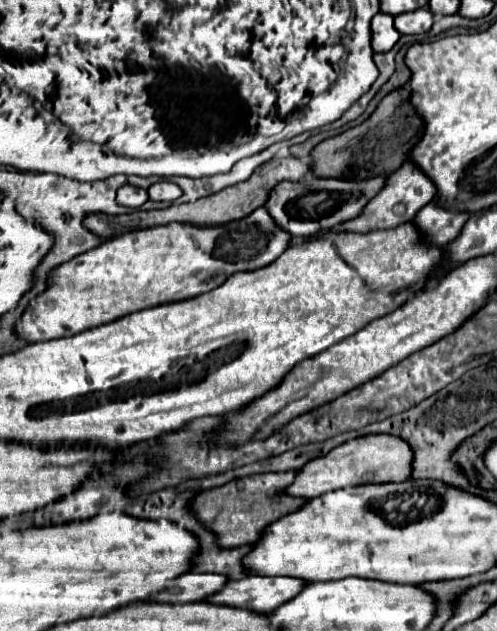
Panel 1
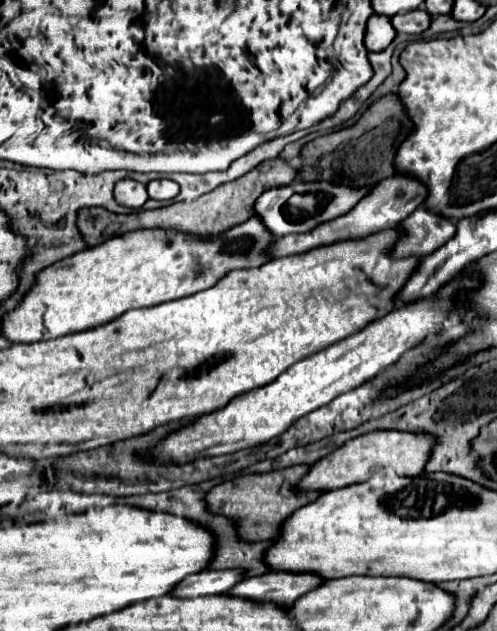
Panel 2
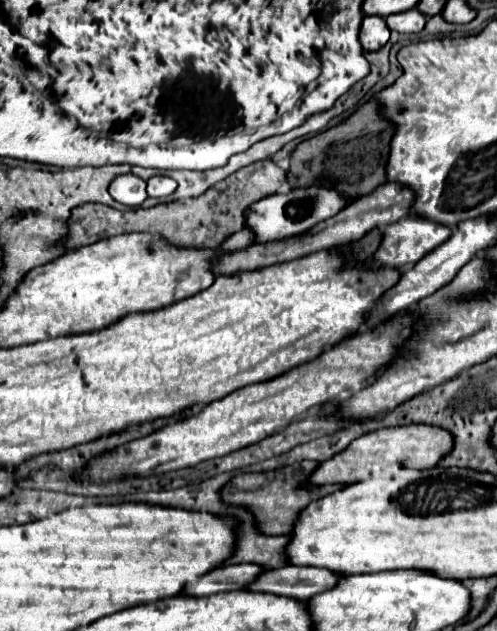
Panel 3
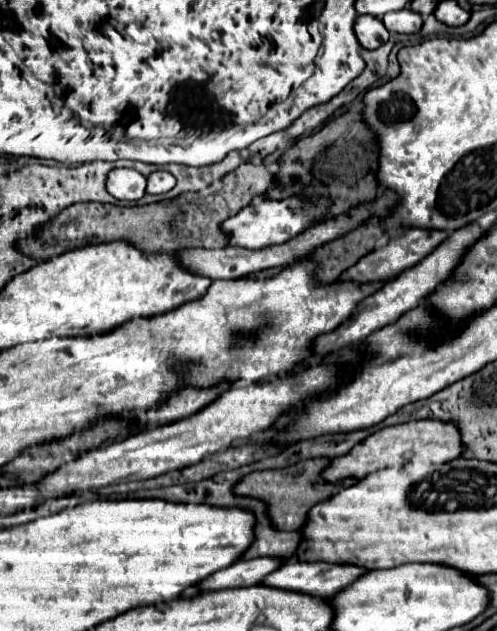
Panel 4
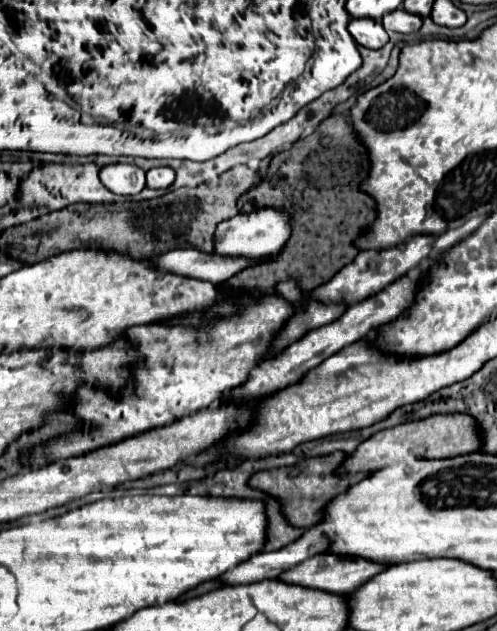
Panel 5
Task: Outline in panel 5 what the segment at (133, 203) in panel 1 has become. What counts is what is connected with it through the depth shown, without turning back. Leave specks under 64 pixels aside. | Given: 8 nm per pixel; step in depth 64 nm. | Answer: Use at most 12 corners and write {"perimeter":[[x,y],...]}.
{"perimeter":[[110,164],[102,184],[120,196],[140,194],[146,174],[132,164]]}

